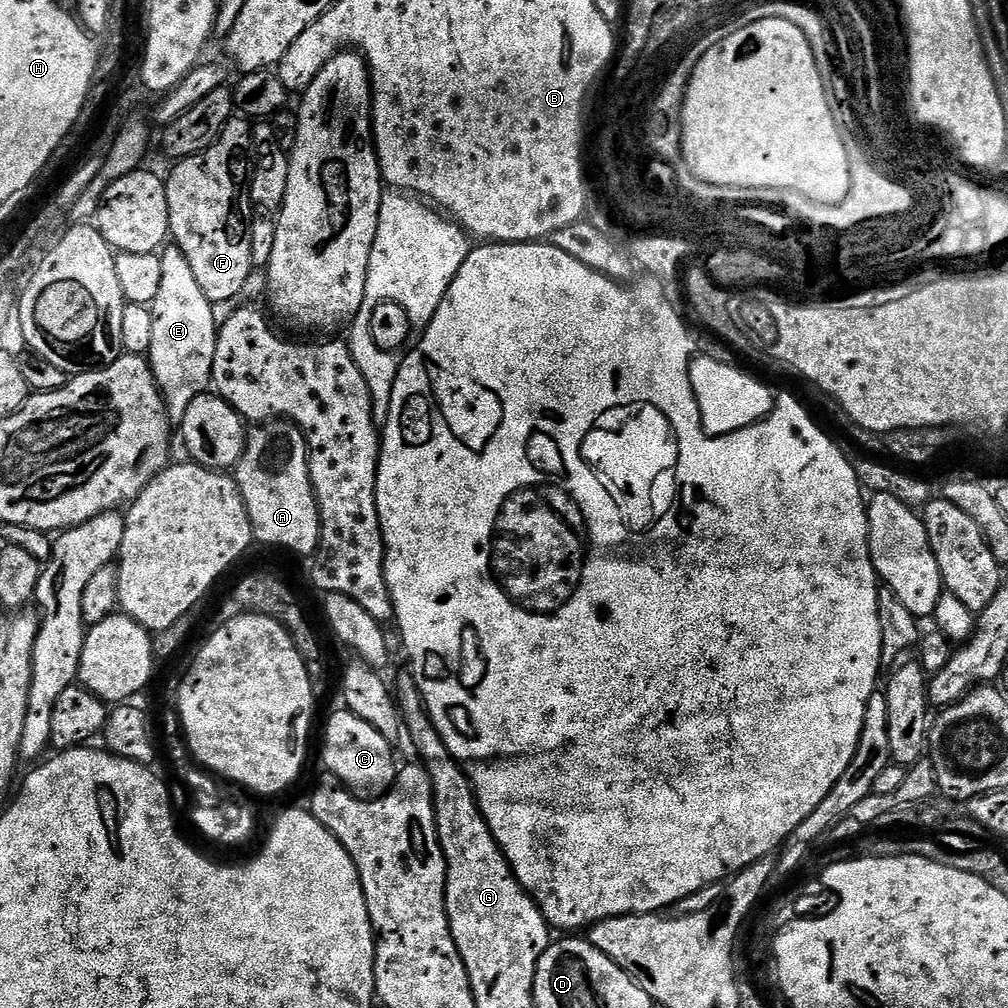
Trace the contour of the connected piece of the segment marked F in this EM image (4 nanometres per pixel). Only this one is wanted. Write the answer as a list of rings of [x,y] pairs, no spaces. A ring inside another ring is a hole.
[[[247,119],[229,120],[207,152],[173,163],[172,173],[166,176],[171,243],[186,254],[202,294],[212,304],[239,296],[254,270],[248,237],[248,225],[254,219],[254,205],[248,196],[254,167],[252,130]]]

